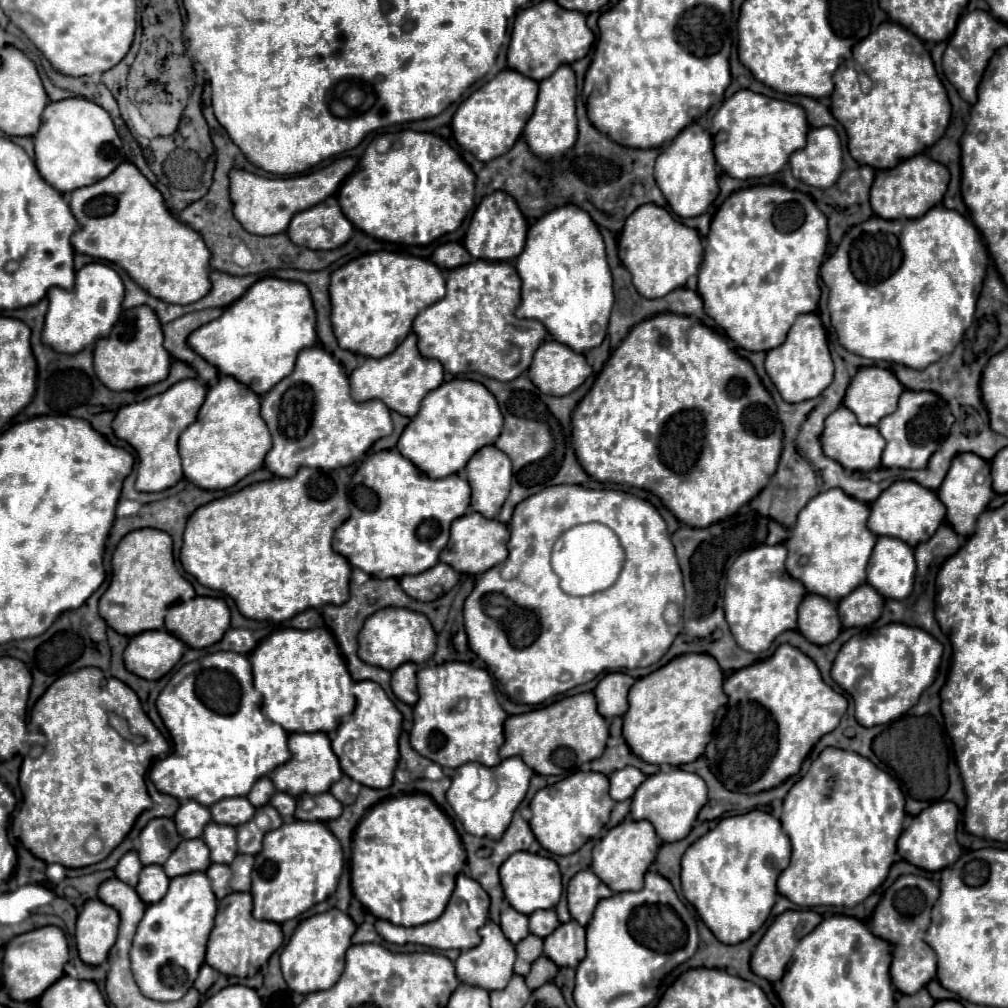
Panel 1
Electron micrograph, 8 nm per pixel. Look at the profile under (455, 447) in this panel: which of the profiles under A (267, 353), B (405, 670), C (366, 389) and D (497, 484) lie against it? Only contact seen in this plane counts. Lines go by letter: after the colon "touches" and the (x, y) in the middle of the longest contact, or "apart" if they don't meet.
A: apart
B: apart
C: touches (423, 398)
D: touches (474, 453)

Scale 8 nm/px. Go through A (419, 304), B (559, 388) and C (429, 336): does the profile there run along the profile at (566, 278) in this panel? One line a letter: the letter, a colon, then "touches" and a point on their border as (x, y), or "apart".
A: apart
B: touches (568, 347)
C: touches (519, 302)

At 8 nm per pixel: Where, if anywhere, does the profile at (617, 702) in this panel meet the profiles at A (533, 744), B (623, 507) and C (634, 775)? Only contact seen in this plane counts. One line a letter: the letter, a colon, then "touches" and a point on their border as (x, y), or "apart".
A: touches (597, 708)
B: touches (614, 671)
C: apart

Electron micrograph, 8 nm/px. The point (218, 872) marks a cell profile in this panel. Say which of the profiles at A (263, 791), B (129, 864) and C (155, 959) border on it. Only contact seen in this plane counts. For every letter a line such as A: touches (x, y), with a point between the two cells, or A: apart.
A: apart
B: apart
C: touches (210, 886)

